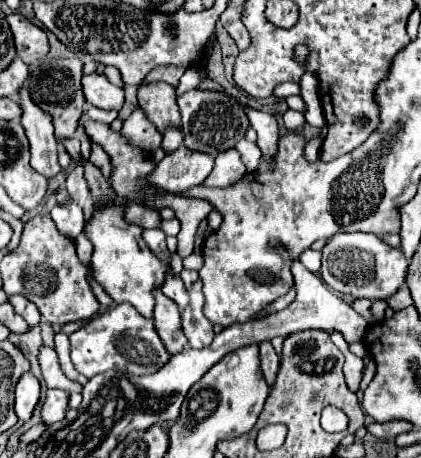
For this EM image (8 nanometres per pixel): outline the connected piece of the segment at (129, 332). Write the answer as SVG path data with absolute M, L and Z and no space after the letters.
M127 303L115 305L103 315L93 317L81 329L71 333L69 341L71 341L71 361L75 369L87 379L109 369L133 375L151 375L157 373L171 359L171 353L165 349L161 337L157 335L153 319L143 317L133 305Z

